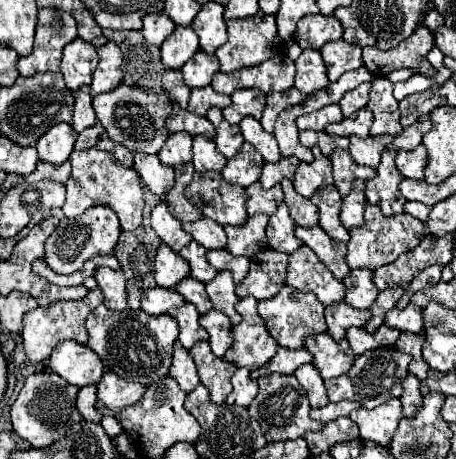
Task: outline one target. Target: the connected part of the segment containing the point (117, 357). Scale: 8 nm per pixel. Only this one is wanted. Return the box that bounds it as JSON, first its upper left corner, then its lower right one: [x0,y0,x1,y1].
[86,304,178,384]

